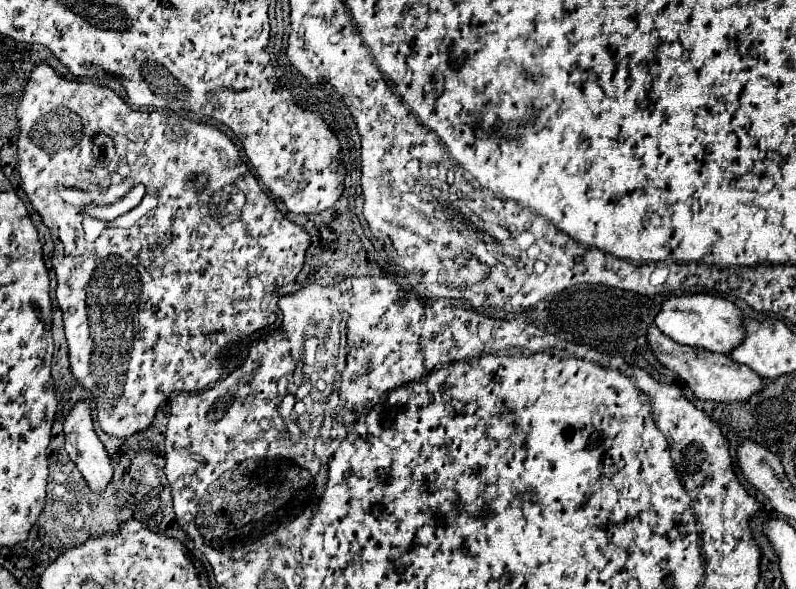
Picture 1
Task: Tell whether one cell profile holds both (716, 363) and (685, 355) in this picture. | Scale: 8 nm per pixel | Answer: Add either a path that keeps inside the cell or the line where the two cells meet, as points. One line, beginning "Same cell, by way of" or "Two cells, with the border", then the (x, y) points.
Same cell, by way of (707, 364)

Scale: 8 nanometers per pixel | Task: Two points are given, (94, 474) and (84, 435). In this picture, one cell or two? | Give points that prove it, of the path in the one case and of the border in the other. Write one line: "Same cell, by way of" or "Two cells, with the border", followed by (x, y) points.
Same cell, by way of (89, 455)

